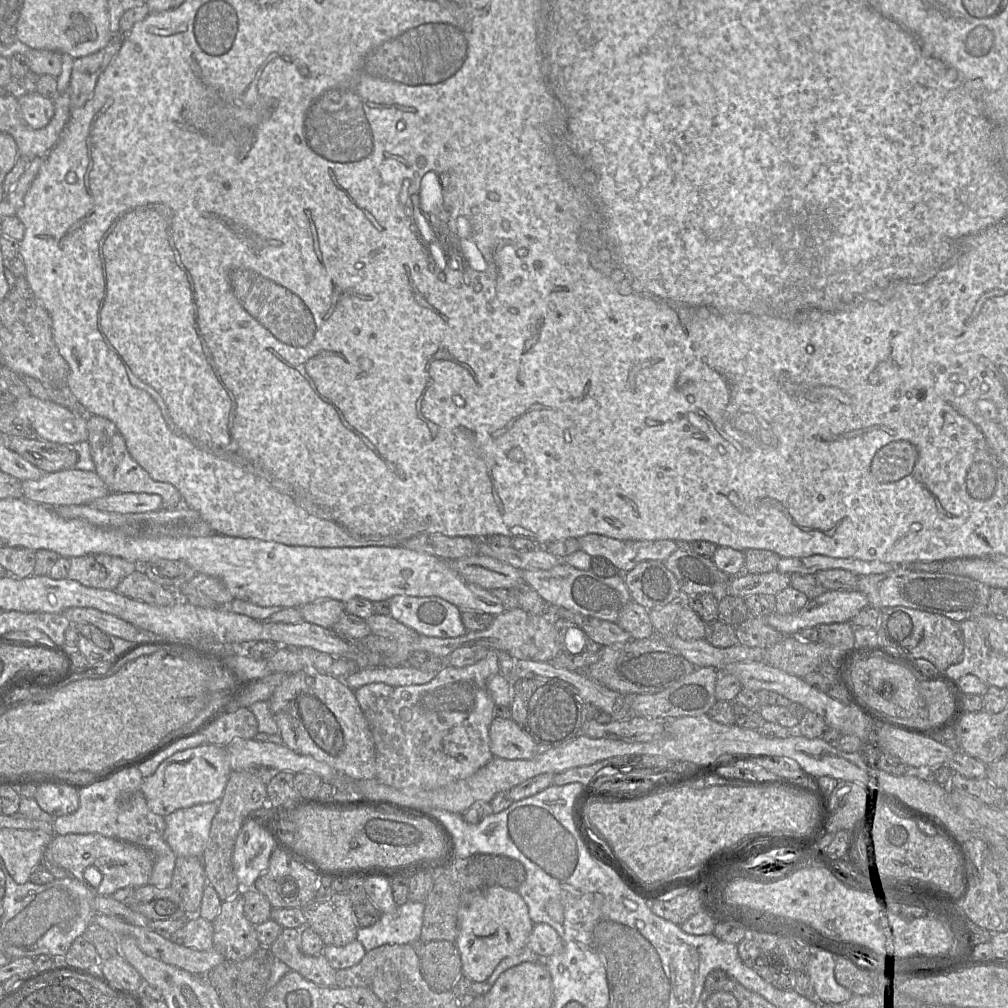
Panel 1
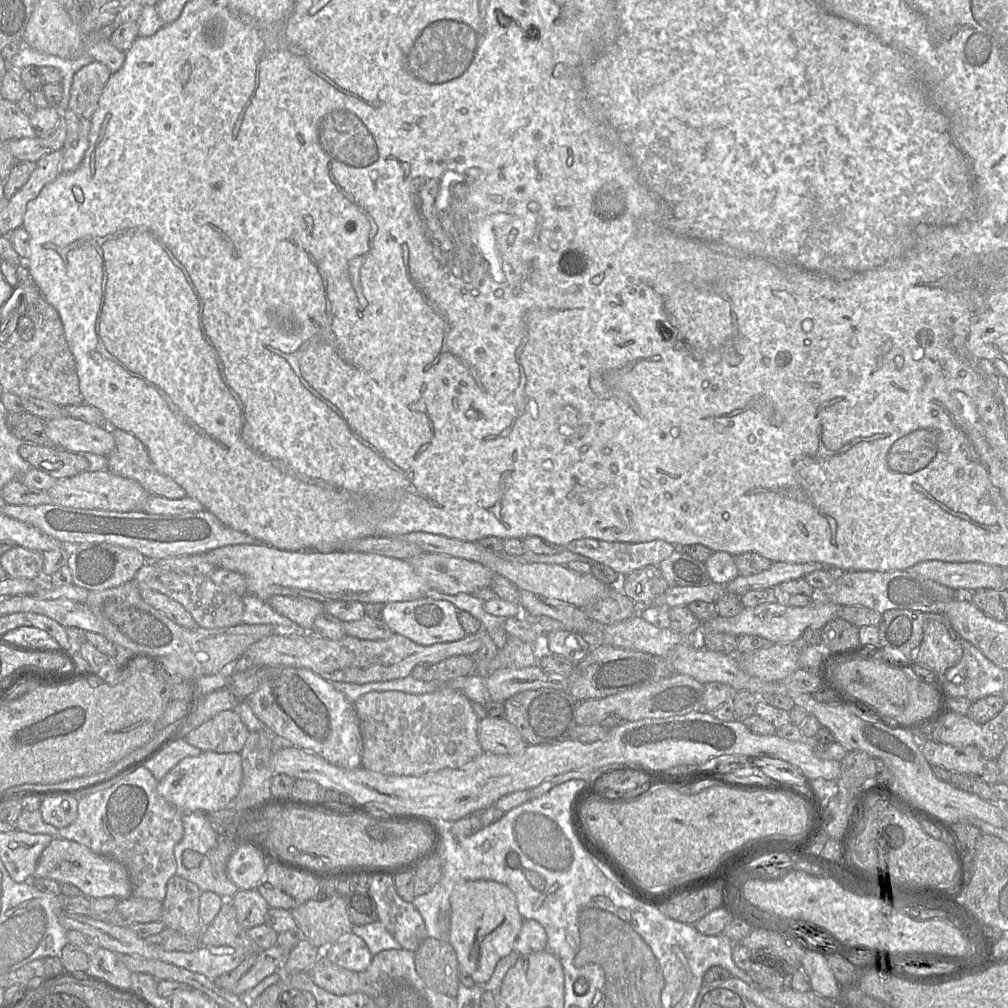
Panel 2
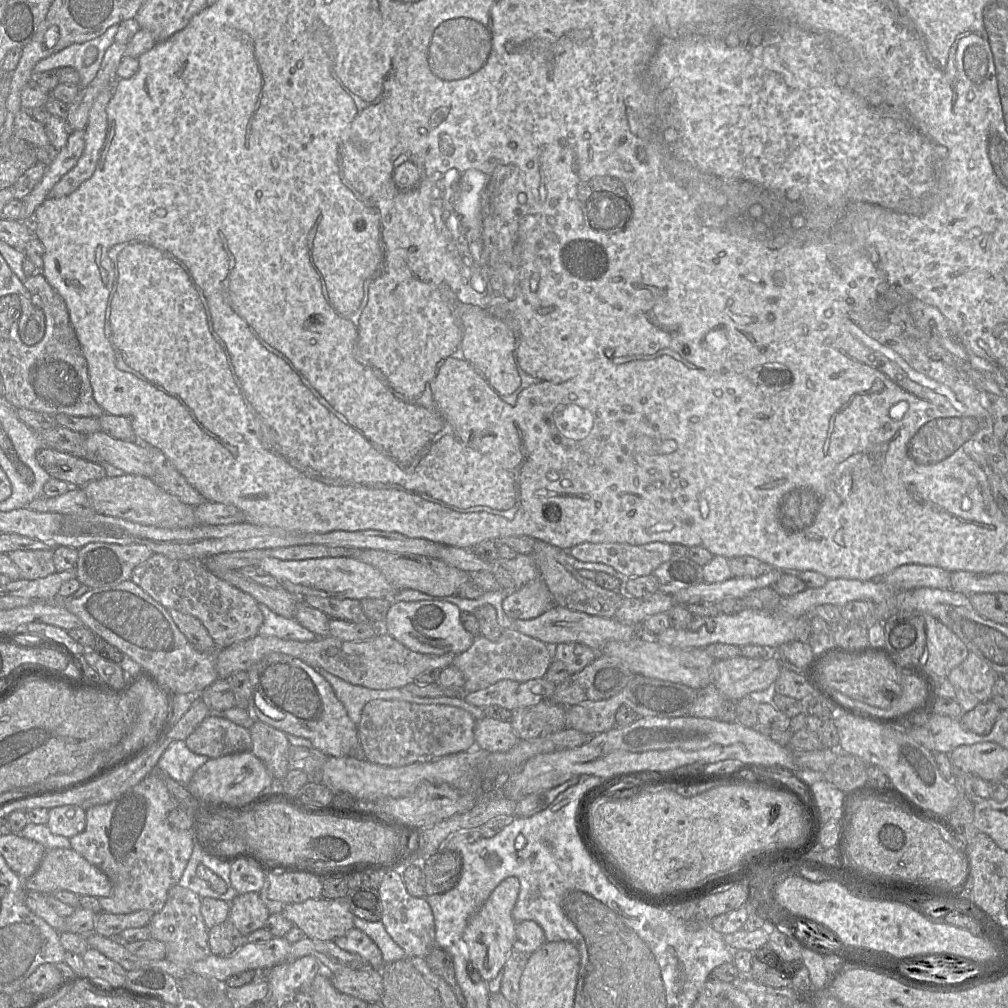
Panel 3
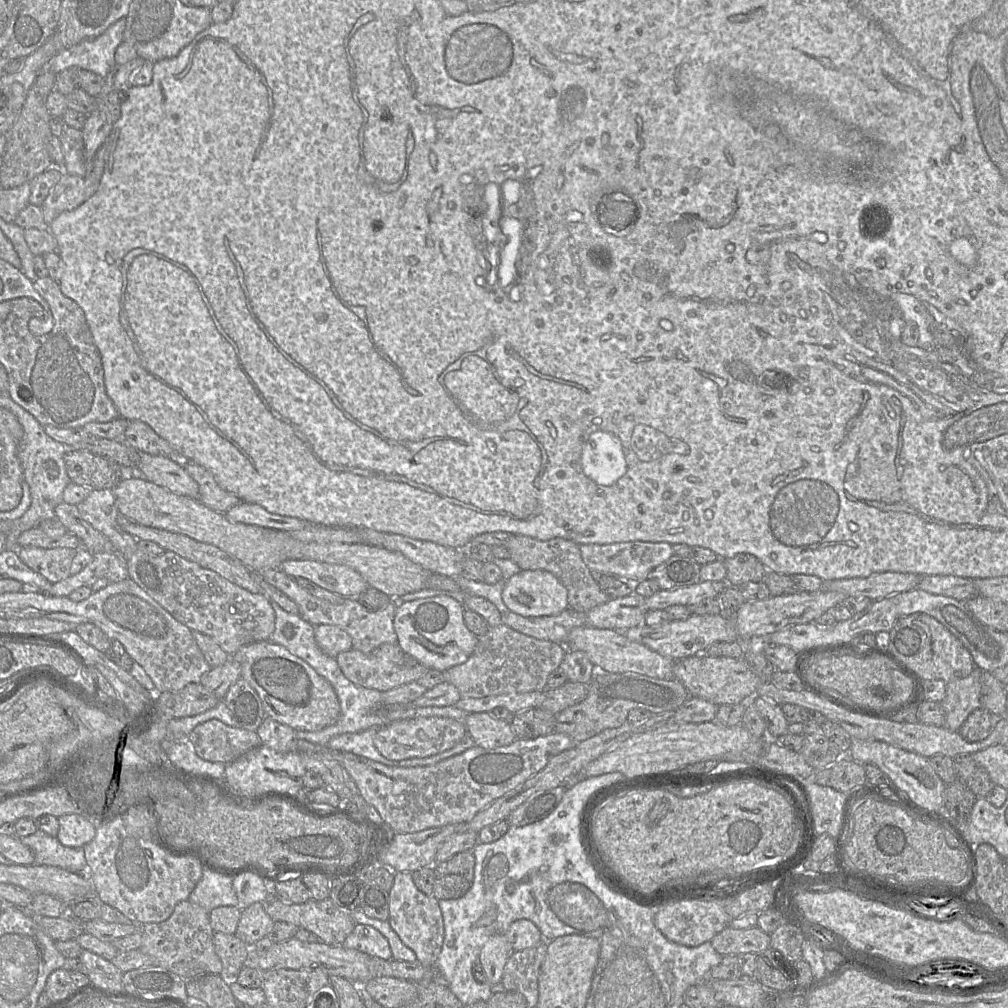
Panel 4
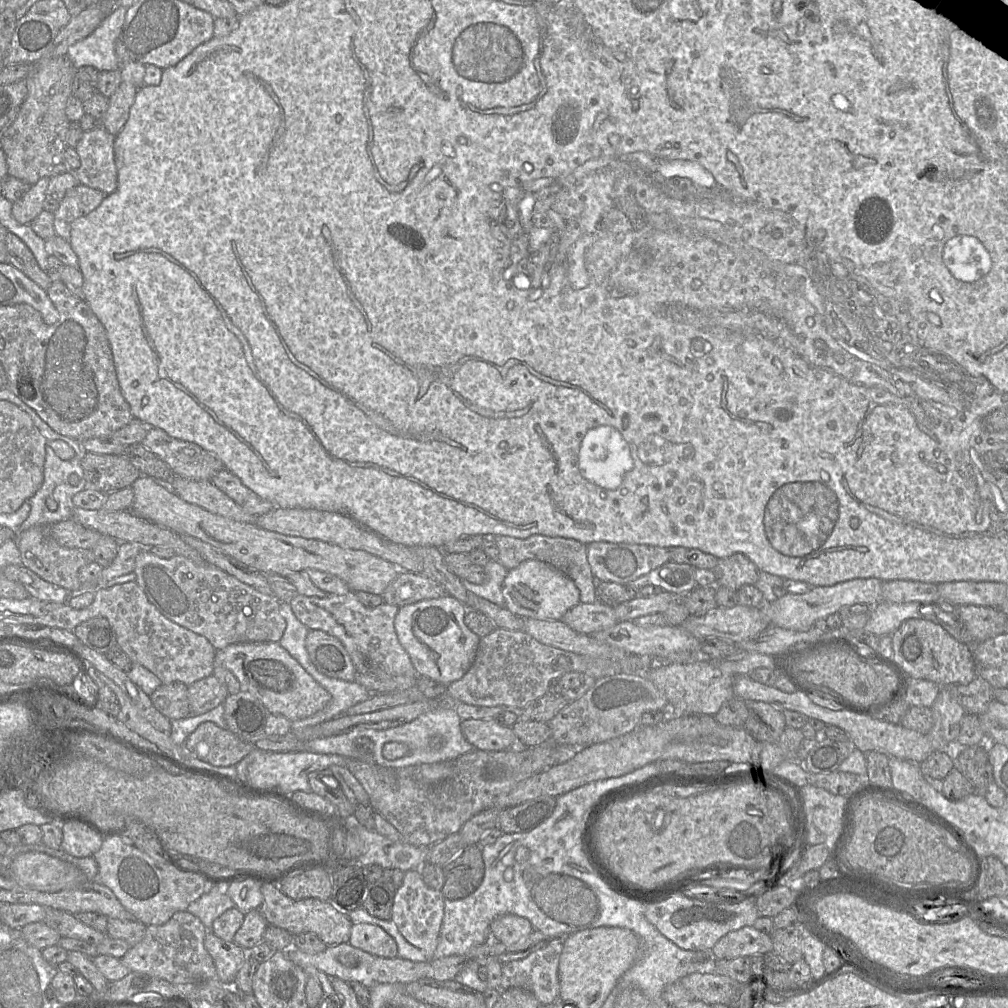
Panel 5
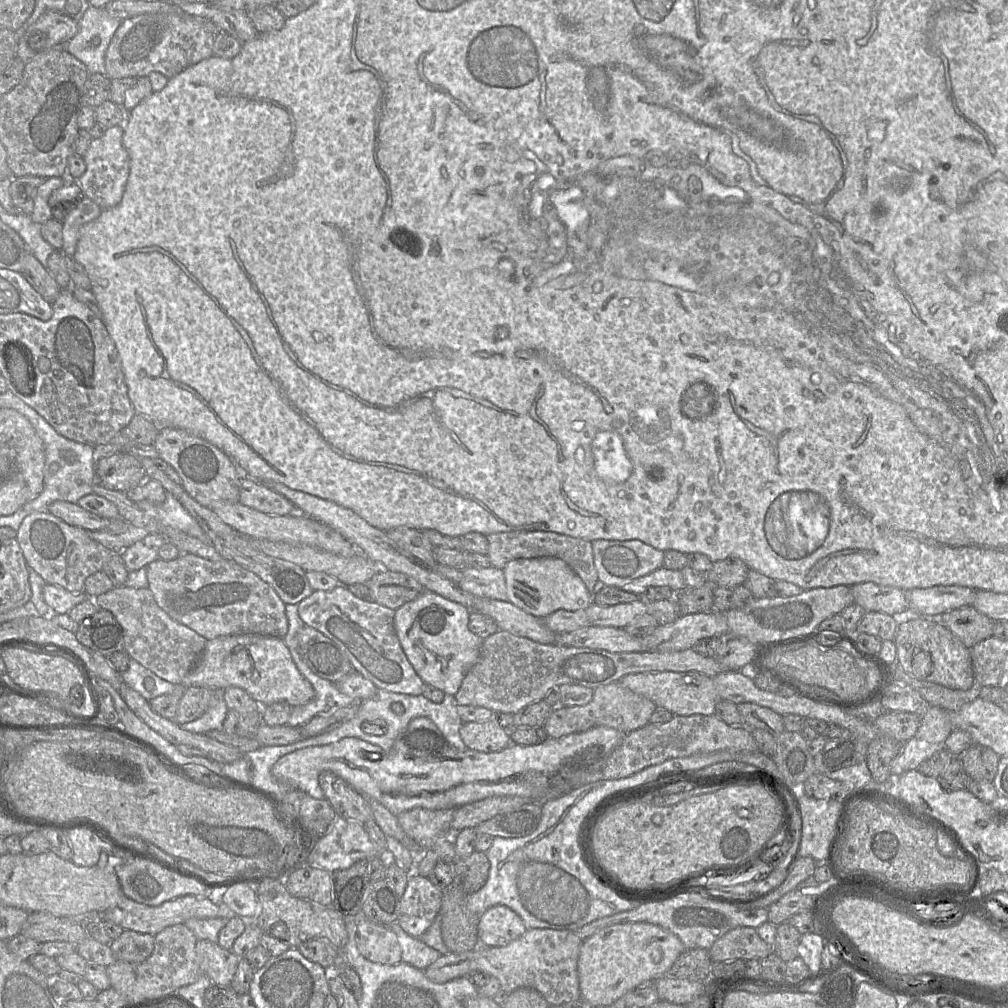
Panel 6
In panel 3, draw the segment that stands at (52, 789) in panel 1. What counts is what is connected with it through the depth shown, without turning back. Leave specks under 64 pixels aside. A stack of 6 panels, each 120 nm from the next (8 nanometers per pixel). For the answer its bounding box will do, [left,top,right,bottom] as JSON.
[47,805,86,839]

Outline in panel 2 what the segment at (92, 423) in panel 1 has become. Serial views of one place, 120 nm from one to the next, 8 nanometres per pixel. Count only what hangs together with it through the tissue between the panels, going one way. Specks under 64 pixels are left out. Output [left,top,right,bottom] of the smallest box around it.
[107,428,187,499]

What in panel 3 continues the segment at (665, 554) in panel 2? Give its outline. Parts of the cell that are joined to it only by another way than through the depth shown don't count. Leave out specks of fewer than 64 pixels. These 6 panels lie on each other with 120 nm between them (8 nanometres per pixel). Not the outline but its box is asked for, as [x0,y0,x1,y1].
[568,541,673,579]

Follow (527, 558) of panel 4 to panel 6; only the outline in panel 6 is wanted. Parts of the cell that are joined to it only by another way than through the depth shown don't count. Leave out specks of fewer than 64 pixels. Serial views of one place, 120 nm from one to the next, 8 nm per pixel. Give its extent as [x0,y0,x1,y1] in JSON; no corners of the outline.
[486,531,598,592]

